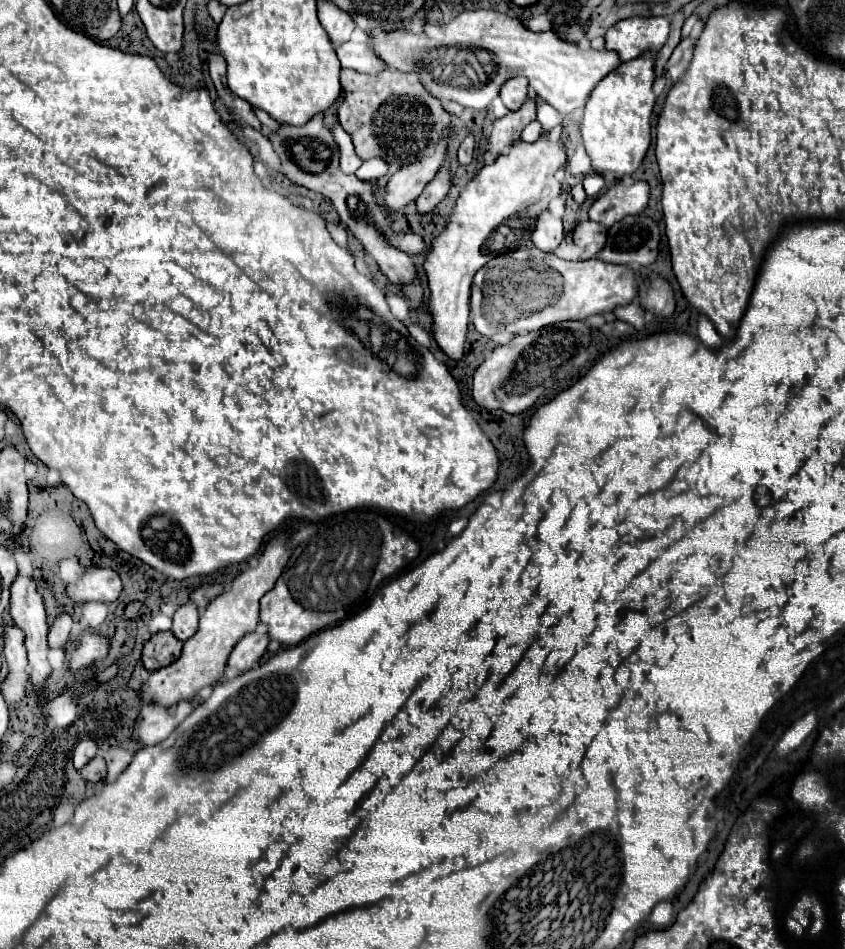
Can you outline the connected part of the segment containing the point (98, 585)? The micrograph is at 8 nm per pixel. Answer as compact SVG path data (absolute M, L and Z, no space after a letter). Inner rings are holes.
M93 568L79 582L67 584L67 594L75 602L115 602L123 590L121 578L111 568Z

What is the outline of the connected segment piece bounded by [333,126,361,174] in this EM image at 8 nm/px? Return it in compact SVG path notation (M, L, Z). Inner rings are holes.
M335 126L333 136L335 136L335 142L337 142L337 146L339 146L339 161L342 172L345 174L355 173L355 170L361 166L361 160L355 156L351 136L347 136L341 126Z

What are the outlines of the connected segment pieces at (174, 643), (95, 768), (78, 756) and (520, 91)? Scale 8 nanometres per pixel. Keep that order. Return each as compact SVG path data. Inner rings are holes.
M157 632L143 646L143 666L149 672L165 668L179 658L183 642L175 638L173 632Z
M97 756L95 760L91 760L83 770L81 770L81 776L87 780L87 782L99 782L99 780L105 780L105 774L107 774L107 762Z
M81 740L73 752L73 764L77 770L81 770L91 758L97 754L97 744L93 740Z
M523 76L511 78L503 84L501 88L501 100L509 110L519 110L519 106L523 106L523 102L527 100L527 88L529 82Z

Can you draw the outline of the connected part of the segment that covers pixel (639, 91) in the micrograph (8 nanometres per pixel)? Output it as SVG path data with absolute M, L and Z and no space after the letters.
M645 52L643 56L623 62L617 70L609 72L591 92L585 104L581 134L593 172L607 176L609 170L615 170L615 180L619 180L641 166L651 144L651 114L655 104L653 82L653 54Z

